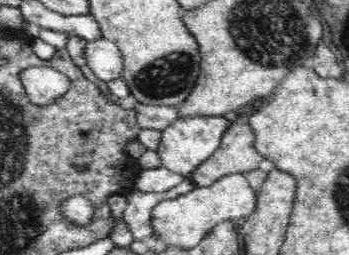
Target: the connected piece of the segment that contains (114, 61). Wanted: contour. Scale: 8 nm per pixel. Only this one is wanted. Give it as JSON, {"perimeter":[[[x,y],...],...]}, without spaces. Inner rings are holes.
{"perimeter":[[[102,37],[89,41],[85,47],[85,58],[89,68],[105,82],[121,77],[123,57],[120,48]]]}

